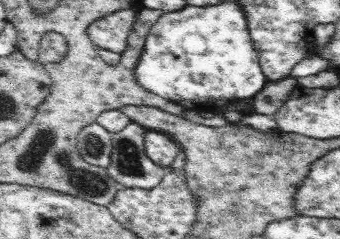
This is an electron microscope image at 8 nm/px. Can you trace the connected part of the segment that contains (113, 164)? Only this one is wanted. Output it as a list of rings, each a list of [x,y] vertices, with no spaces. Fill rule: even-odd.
[[[131,122],[112,135],[111,160],[105,170],[123,188],[152,189],[167,172],[147,156],[144,145],[146,131],[146,128]]]

